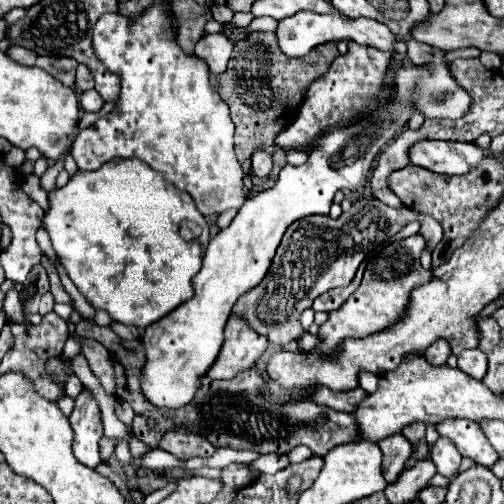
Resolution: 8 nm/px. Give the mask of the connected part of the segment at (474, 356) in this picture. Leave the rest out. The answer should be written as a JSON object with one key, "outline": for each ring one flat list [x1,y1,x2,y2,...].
{"outline":[[478,348,476,350,462,350,458,354,458,368,462,372,466,372,468,376,482,380,486,374,486,368,488,368,488,360,486,360,484,352]]}

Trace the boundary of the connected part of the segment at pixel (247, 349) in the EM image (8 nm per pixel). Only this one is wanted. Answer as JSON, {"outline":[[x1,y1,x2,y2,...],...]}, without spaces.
{"outline":[[230,316,224,328,224,346,220,356,208,370,208,378,232,378,238,372,252,368,268,348,268,340,256,334,244,316]]}

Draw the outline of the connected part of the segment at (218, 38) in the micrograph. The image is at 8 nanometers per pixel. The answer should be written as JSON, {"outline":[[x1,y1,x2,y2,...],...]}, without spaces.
{"outline":[[206,34,196,44,196,56,204,60,212,74,222,74,232,54,232,42,226,34]]}

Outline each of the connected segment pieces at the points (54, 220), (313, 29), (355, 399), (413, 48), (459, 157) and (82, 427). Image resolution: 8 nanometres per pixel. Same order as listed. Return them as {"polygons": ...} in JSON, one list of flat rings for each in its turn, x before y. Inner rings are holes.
{"polygons":[[[118,158,94,172,76,172,64,188,50,192,50,210,44,216,44,226,70,280,86,296,90,306,106,310,114,322,140,328,154,324,194,296,192,278,200,272,210,242,208,224,192,196,166,182,160,172,136,158],[184,222,194,222,202,234,184,240,180,232]],[[298,12,290,18,284,18,278,22,276,28,276,38,280,44,280,50,284,50,286,56,292,58,300,58,306,56,312,48,326,44,326,42,340,42,340,40,354,40,358,44,366,44,366,46,374,46,378,50,388,50,392,52,392,44,396,42,396,36,380,22,372,20,372,18,352,18,352,20,344,20,338,14,316,14,316,12]],[[322,386,322,388,314,390,310,400,316,404,324,404,338,412,354,412,356,404,360,404,360,400,364,400,364,396,368,396,368,392,362,388,350,390,350,392,332,392]],[[410,38,406,44,408,44,408,60,410,60,412,64,424,64,424,62,430,60,430,56,432,56,432,46,422,44,422,42,414,40,414,38]],[[422,140,408,150,408,160,412,166,440,174,466,174,482,158,482,148,468,142]],[[84,390,76,398,76,408,70,416,70,424,74,430,72,452,76,460,88,468,96,468,100,464,98,442,104,436,104,430,102,430,98,404,88,390]]]}

